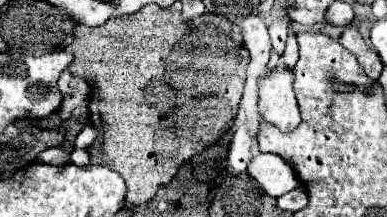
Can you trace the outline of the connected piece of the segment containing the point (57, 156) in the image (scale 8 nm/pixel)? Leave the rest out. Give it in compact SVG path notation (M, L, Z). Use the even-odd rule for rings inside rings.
M57 146L57 148L49 148L49 150L41 152L35 158L35 162L43 162L43 164L65 164L65 162L69 162L69 154L61 146Z

